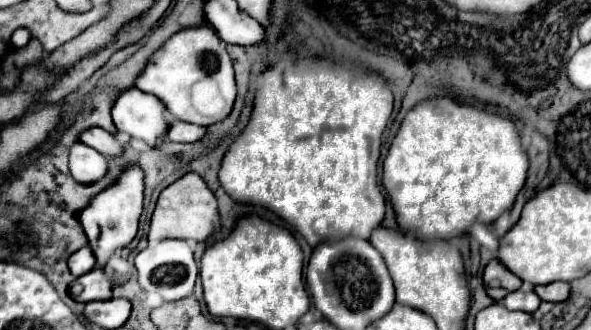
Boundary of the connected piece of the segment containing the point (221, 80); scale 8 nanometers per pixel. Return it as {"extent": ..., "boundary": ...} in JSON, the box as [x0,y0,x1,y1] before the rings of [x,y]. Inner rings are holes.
{"extent":[136,25,236,127],"boundary":[[[208,25],[186,27],[174,33],[148,57],[144,71],[136,77],[136,87],[158,97],[174,119],[202,127],[220,123],[232,111],[236,99],[234,69],[226,53],[226,43],[222,43]]]}

